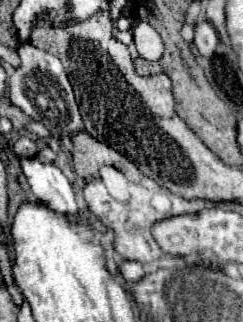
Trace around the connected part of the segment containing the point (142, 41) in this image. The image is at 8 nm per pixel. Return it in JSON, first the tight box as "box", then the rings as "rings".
{"box":[132,20,164,60],"rings":[[[142,20],[132,22],[132,36],[134,36],[134,44],[138,50],[138,56],[144,60],[160,60],[164,54],[164,44],[160,34]]]}

